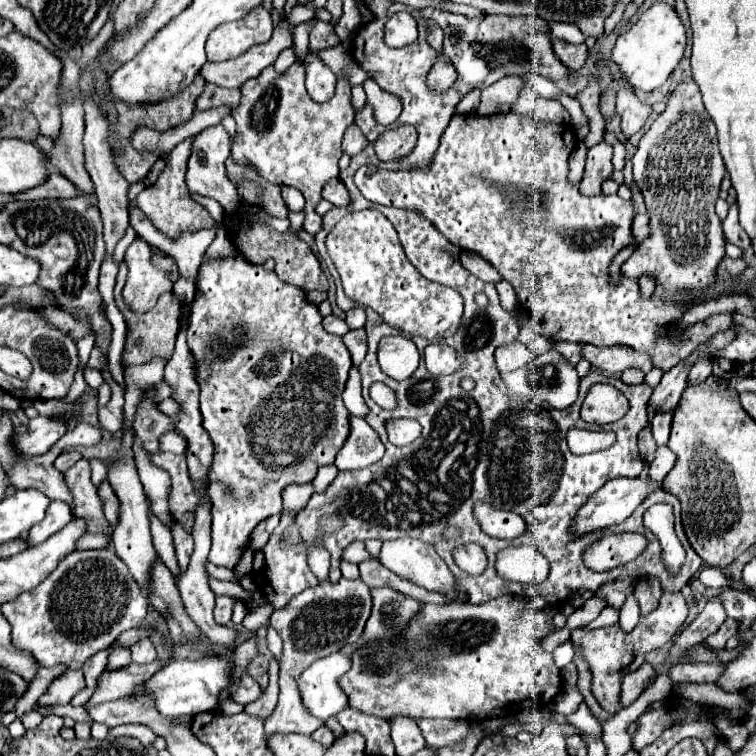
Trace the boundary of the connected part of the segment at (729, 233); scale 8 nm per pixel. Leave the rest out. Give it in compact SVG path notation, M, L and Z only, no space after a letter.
M736 204L730 206L730 212L728 212L726 220L722 222L722 226L724 226L724 236L726 236L728 242L736 244L736 246L742 248L742 250L750 248L750 238L748 238L748 234L740 228L740 224L738 224L738 206L736 206Z

